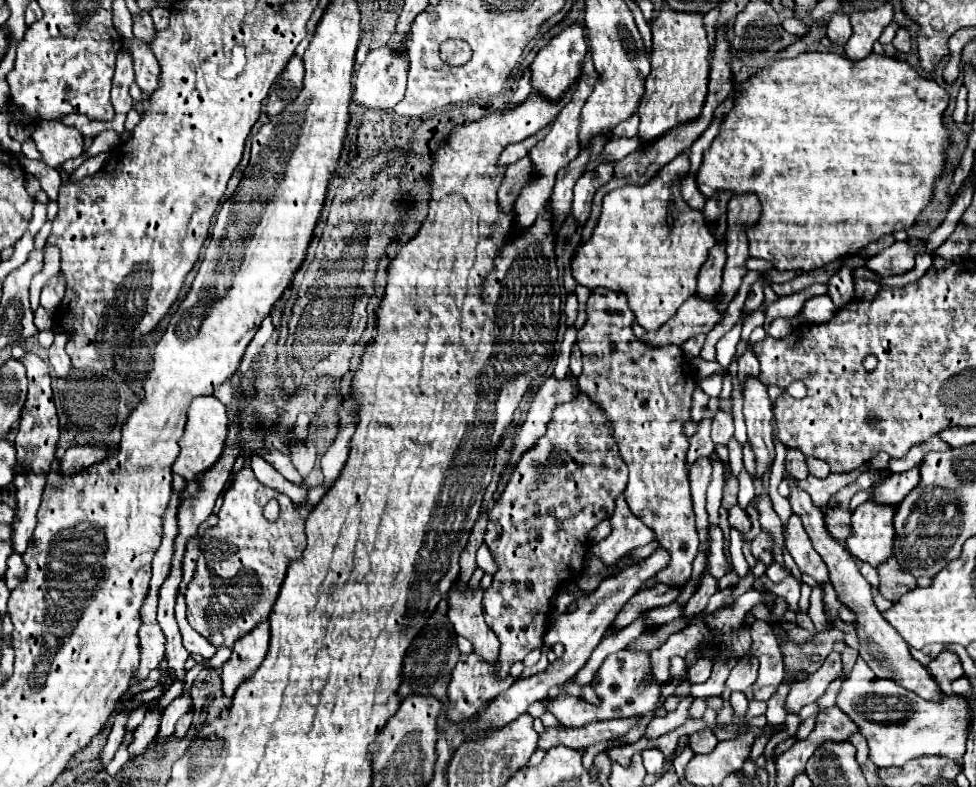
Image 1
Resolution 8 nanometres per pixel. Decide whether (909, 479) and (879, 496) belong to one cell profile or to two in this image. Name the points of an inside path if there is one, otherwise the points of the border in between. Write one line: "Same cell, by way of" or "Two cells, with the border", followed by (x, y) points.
Same cell, by way of (889, 495)

